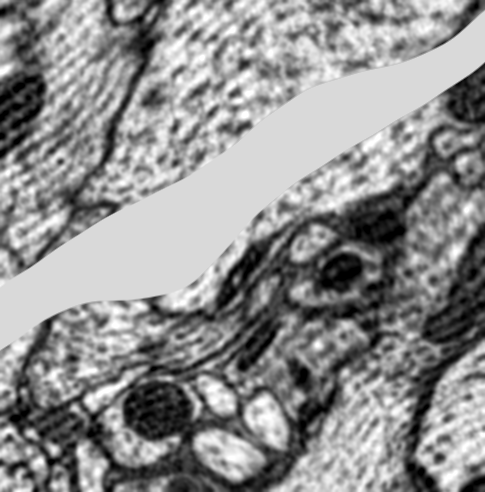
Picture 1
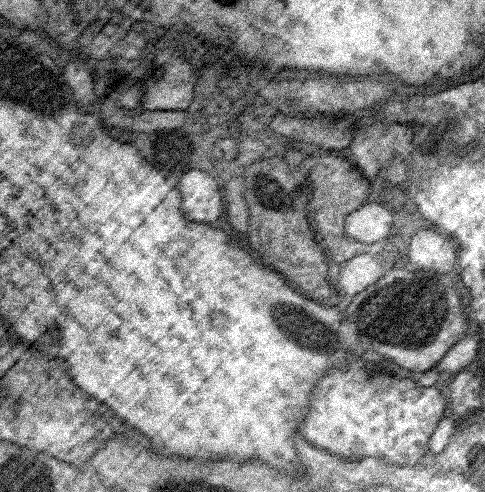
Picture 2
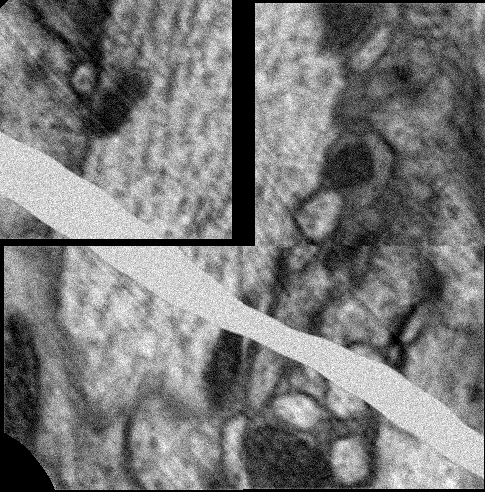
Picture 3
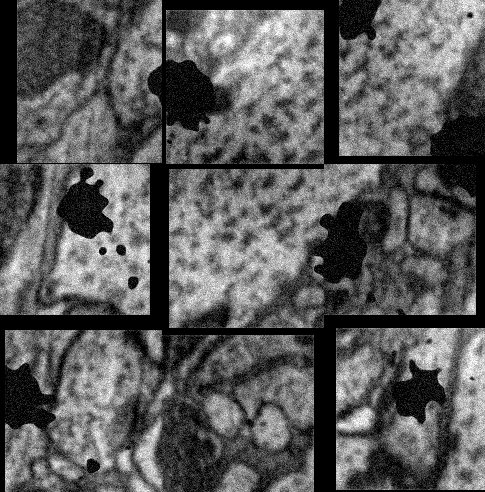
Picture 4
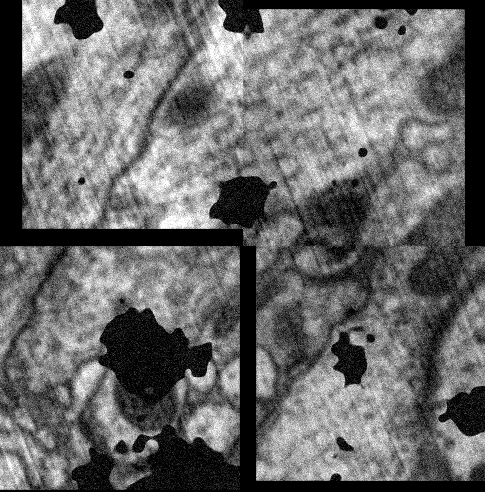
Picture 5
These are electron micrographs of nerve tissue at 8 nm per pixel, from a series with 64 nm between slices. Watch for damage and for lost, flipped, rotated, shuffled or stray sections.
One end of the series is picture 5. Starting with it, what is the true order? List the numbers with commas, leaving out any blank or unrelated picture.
5, 1, 3, 4, 2

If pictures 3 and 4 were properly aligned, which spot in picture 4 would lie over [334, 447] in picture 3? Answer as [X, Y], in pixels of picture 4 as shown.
[235, 467]

